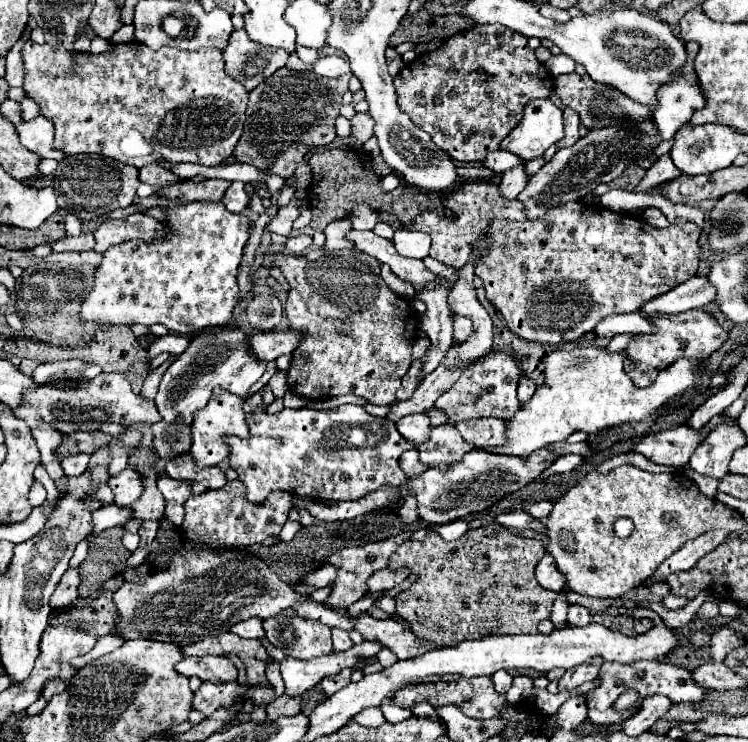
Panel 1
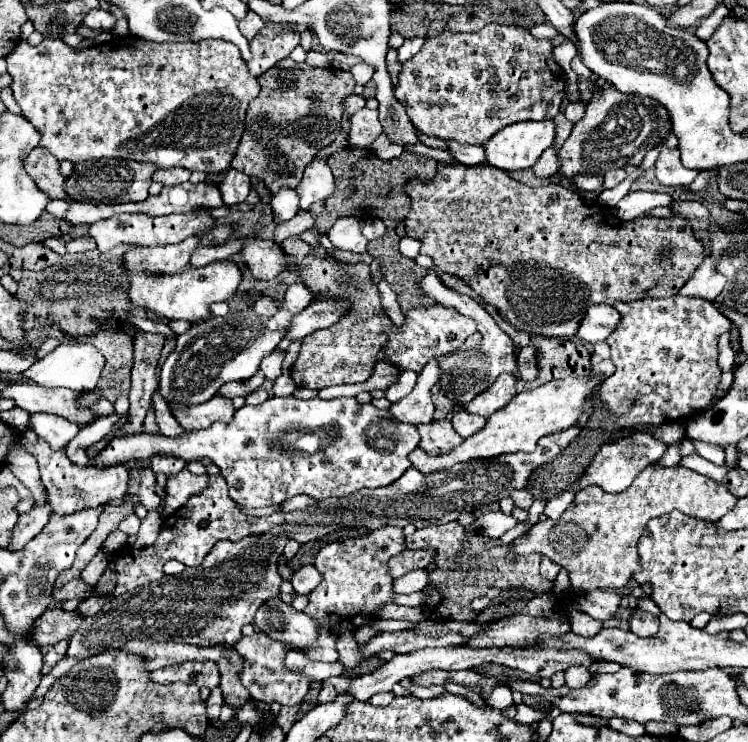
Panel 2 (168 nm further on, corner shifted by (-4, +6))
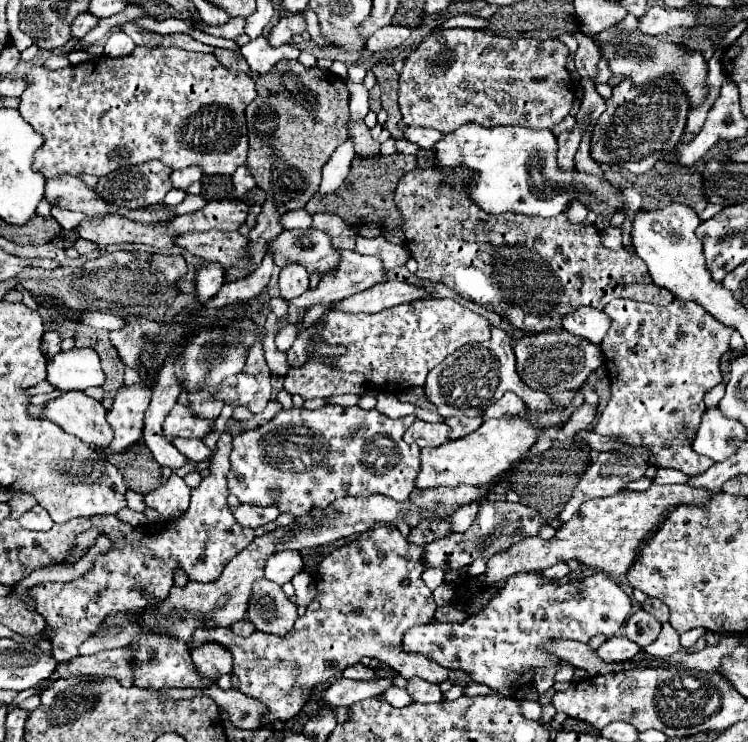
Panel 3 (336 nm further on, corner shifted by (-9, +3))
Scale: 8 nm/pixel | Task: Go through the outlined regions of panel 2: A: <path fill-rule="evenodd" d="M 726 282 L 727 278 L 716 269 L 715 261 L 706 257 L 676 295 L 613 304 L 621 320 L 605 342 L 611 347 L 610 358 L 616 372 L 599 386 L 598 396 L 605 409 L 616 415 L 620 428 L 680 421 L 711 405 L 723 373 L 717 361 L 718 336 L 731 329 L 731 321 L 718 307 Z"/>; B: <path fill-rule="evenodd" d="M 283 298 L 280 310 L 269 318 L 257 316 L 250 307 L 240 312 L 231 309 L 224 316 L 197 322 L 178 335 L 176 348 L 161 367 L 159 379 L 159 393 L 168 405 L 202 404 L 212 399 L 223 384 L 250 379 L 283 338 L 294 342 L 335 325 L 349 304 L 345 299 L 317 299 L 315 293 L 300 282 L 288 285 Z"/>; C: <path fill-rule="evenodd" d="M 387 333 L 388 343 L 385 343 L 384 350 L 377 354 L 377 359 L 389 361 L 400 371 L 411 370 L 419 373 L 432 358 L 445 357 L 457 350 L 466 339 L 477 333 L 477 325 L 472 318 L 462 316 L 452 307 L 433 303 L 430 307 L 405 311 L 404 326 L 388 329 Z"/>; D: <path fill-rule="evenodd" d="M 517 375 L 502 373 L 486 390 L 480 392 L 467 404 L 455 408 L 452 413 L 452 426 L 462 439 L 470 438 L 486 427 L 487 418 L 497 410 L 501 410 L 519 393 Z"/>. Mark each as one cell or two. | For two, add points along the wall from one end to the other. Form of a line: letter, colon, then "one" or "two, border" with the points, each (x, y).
A: two, border (677, 294), (700, 297), (714, 301), (717, 304)
B: two, border (316, 298), (290, 319), (283, 334), (285, 337)
C: one
D: two, border (459, 407), (473, 413), (486, 418)

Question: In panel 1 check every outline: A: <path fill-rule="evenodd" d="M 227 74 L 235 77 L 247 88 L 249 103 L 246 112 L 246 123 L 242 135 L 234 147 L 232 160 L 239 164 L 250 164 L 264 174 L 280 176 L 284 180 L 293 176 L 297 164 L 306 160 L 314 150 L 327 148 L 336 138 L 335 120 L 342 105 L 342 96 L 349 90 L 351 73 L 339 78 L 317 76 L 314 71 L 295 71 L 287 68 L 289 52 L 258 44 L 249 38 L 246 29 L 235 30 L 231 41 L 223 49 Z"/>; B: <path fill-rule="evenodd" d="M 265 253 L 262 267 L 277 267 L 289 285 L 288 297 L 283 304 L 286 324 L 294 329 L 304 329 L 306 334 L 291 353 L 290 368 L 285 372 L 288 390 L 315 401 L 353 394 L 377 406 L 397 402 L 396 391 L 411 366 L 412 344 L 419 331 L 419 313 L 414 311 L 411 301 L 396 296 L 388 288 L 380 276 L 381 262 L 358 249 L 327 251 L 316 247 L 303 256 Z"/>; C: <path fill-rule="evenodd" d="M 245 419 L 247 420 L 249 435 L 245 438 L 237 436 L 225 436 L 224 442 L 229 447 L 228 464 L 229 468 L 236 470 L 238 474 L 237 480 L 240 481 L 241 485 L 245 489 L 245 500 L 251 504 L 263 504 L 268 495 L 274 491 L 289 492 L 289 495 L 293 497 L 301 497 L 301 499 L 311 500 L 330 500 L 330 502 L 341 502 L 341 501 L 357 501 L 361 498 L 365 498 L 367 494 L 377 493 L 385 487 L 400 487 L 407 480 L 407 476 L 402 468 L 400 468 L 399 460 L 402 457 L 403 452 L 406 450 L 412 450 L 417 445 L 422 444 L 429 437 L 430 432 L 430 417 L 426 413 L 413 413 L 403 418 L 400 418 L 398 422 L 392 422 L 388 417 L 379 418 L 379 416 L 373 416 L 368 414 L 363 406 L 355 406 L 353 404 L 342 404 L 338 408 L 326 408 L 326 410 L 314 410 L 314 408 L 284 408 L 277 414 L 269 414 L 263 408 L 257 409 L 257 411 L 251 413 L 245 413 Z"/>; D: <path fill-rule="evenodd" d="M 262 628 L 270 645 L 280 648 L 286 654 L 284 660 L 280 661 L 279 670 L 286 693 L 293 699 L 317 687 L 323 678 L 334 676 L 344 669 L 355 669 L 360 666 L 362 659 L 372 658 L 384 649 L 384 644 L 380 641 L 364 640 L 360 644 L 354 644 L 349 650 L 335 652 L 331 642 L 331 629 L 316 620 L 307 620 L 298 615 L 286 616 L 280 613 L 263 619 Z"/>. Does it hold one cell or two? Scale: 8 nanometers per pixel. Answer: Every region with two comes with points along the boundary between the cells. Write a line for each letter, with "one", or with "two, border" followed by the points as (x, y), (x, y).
A: two, border (285, 67), (280, 67), (248, 92)
B: one
C: two, border (395, 423), (395, 428), (399, 433), (416, 445)
D: two, border (332, 651), (309, 659), (286, 657)

